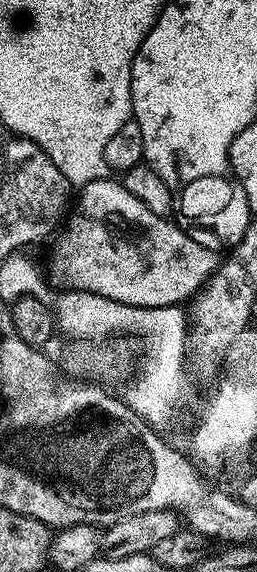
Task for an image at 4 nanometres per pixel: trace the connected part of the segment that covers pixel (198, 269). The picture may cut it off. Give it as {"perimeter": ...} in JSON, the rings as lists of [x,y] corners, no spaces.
{"perimeter":[[[116,179],[91,181],[83,186],[55,238],[56,250],[52,253],[52,271],[72,291],[97,293],[111,301],[117,301],[139,309],[166,309],[183,306],[207,285],[216,272],[218,253],[215,249],[194,243],[190,235],[168,217],[159,217]]]}

